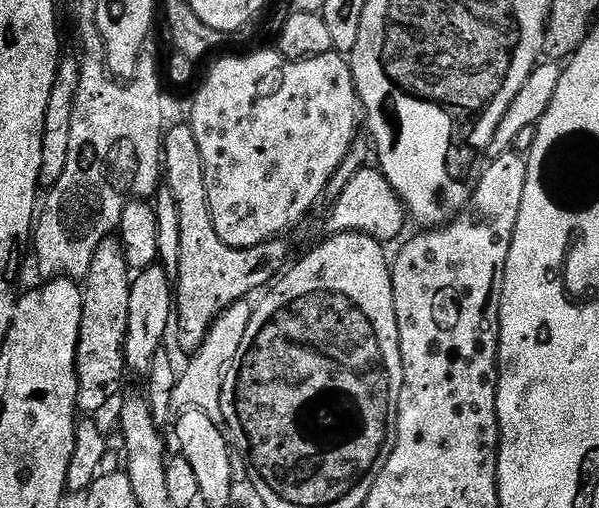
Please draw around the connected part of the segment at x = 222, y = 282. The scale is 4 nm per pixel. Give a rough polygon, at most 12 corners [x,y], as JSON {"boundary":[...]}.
{"boundary":[[190,124],[166,127],[165,184],[177,200],[173,290],[190,356],[237,300],[280,277],[282,237],[242,250],[213,228]]}

